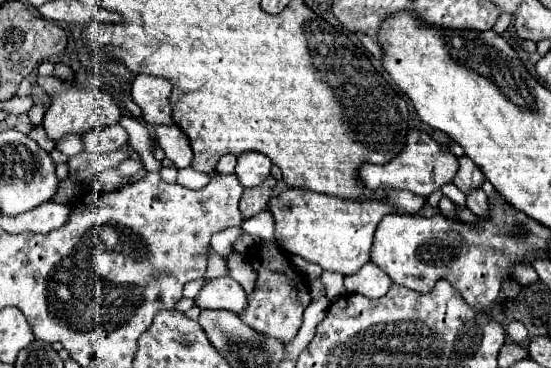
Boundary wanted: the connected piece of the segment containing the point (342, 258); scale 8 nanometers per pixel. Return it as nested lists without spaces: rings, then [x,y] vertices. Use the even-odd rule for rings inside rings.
[[[289,188],[271,198],[269,212],[275,218],[275,236],[283,250],[301,256],[307,262],[319,264],[323,270],[333,270],[347,276],[355,274],[371,260],[377,224],[385,214],[391,214],[393,208],[377,200],[353,202],[307,188]]]

